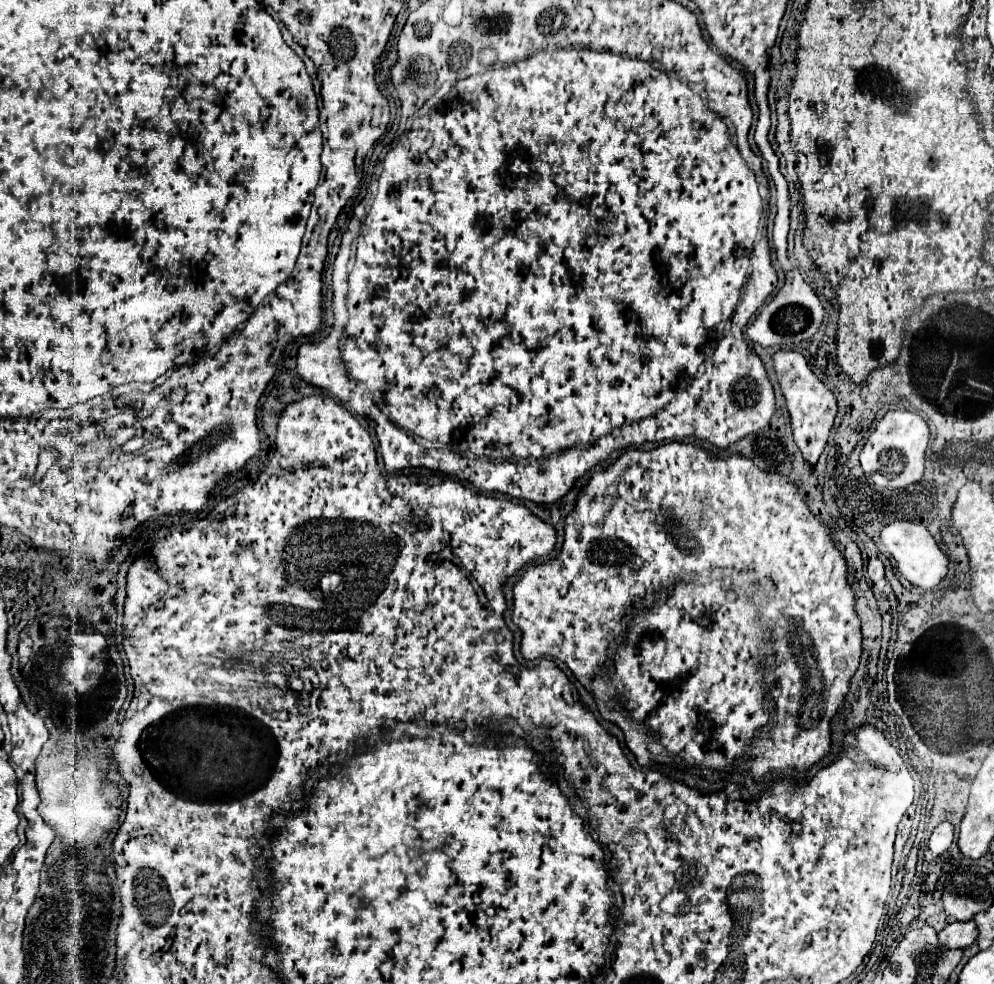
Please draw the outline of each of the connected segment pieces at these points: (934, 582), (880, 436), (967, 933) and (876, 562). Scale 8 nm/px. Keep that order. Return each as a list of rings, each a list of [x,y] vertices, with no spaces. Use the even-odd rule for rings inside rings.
[[[896,520],[880,532],[880,538],[882,538],[884,548],[890,552],[890,556],[898,562],[898,570],[902,572],[902,576],[908,582],[912,582],[914,586],[924,588],[924,590],[932,590],[946,578],[950,560],[940,550],[940,546],[936,544],[936,540],[932,538],[932,534],[928,532],[928,528],[924,524],[908,522],[908,520]]]
[[[890,410],[880,420],[866,446],[860,452],[860,464],[864,474],[878,488],[904,488],[908,484],[916,484],[924,474],[924,454],[928,446],[928,424],[920,414],[908,410]]]
[[[950,922],[942,932],[938,932],[940,942],[946,948],[968,948],[976,942],[978,938],[978,928],[976,922]]]
[[[870,558],[868,560],[868,566],[866,566],[866,572],[868,572],[868,578],[872,582],[878,582],[880,578],[884,578],[884,564],[880,558]]]

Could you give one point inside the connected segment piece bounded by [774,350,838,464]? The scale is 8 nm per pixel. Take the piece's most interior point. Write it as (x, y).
(812, 407)

